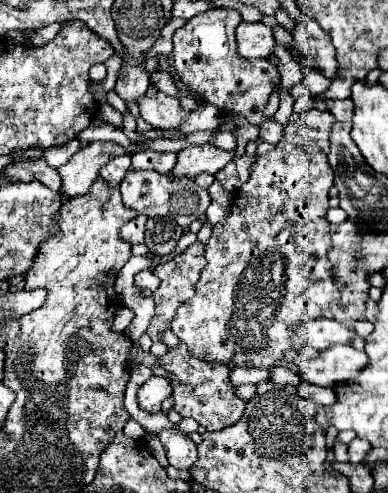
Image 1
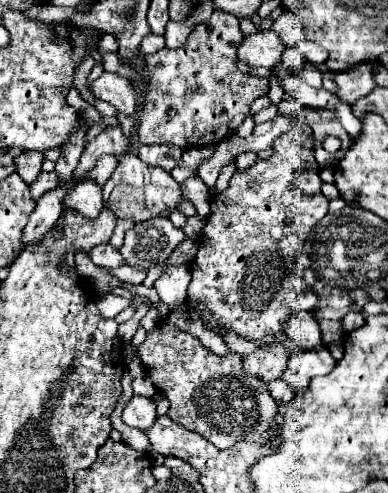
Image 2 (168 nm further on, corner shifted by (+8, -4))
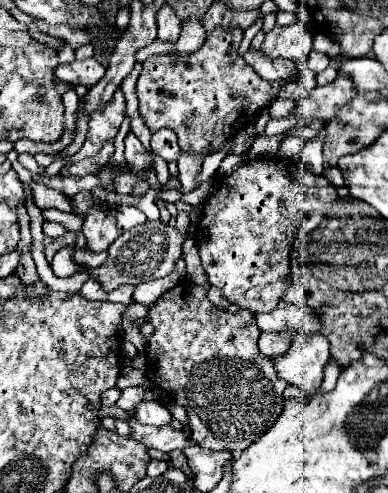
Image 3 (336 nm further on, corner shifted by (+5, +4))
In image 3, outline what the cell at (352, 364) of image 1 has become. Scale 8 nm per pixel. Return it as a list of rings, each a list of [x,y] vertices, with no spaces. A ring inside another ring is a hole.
[[[297,334],[289,350],[283,356],[277,356],[273,362],[283,380],[295,384],[307,396],[311,396],[311,392],[317,392],[321,386],[323,368],[327,366],[329,358],[329,340],[325,340],[325,336]]]

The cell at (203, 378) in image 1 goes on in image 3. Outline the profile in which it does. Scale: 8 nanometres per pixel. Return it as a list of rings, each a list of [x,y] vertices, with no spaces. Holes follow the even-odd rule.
[[[181,282],[159,296],[147,318],[155,328],[147,340],[147,378],[151,384],[169,392],[173,400],[187,410],[191,440],[195,440],[197,446],[239,454],[275,424],[283,412],[283,390],[287,382],[277,376],[273,360],[259,352],[257,338],[261,330],[247,308],[235,314],[217,310],[207,298],[207,286]]]

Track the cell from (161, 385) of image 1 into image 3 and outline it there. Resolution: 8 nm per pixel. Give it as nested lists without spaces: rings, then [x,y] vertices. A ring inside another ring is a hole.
[[[139,402],[135,408],[135,418],[141,424],[153,424],[153,426],[165,426],[171,422],[171,412],[161,406],[159,402]]]

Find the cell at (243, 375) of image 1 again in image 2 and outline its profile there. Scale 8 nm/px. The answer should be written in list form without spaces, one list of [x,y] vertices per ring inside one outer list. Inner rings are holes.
[[[270,344],[264,350],[256,350],[244,358],[244,374],[258,376],[264,384],[280,378],[288,364],[288,350],[282,344]]]

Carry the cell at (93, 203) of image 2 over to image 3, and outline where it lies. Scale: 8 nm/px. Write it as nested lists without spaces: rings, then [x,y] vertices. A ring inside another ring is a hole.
[[[93,206],[85,216],[83,234],[87,240],[89,252],[107,250],[119,236],[117,226],[115,226],[115,214],[105,206]]]

